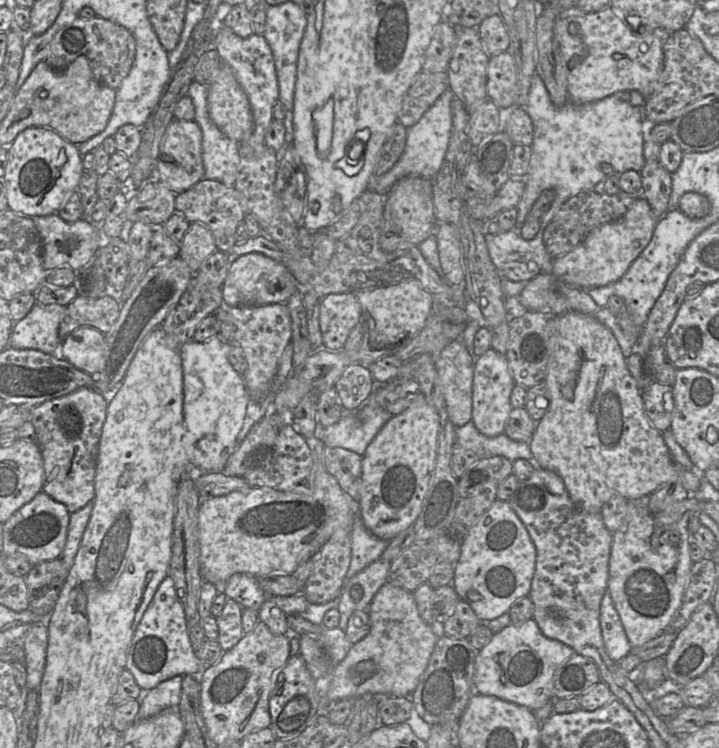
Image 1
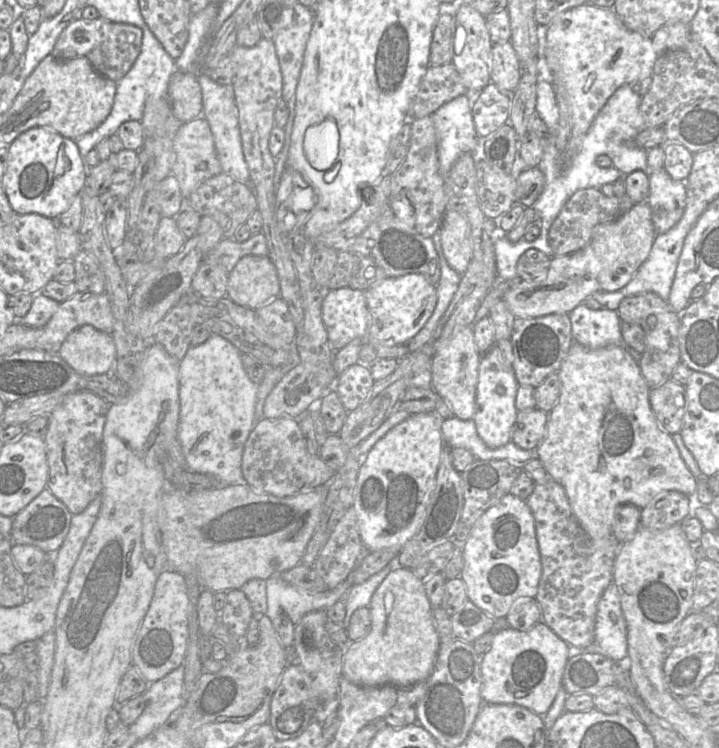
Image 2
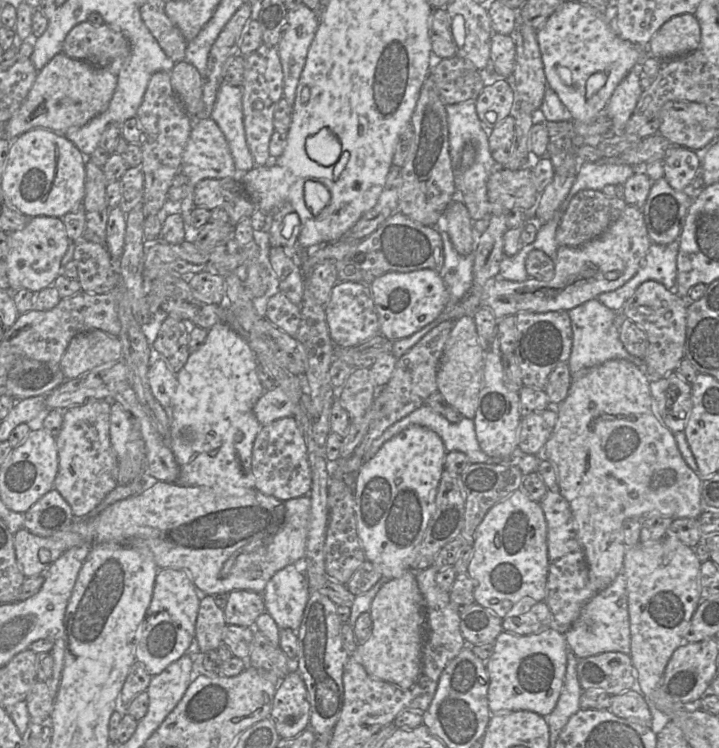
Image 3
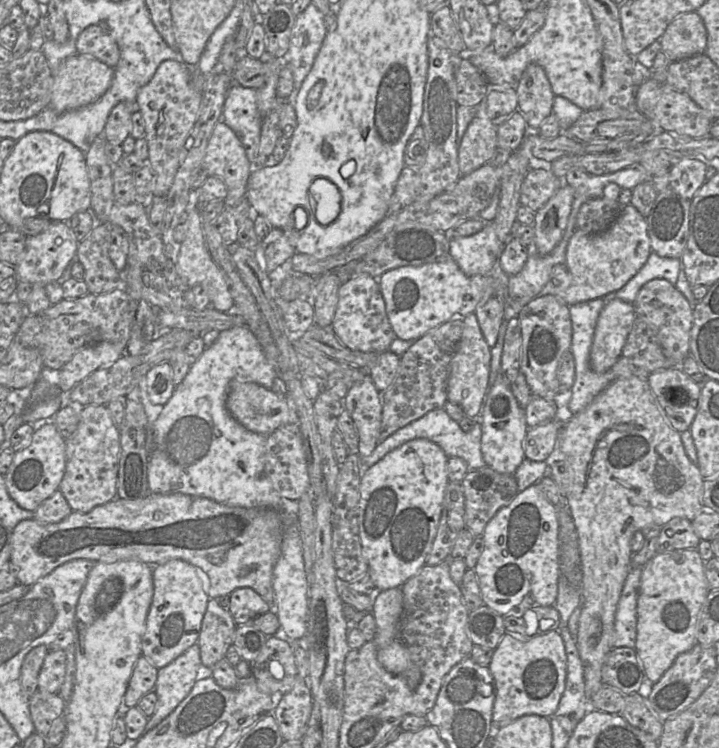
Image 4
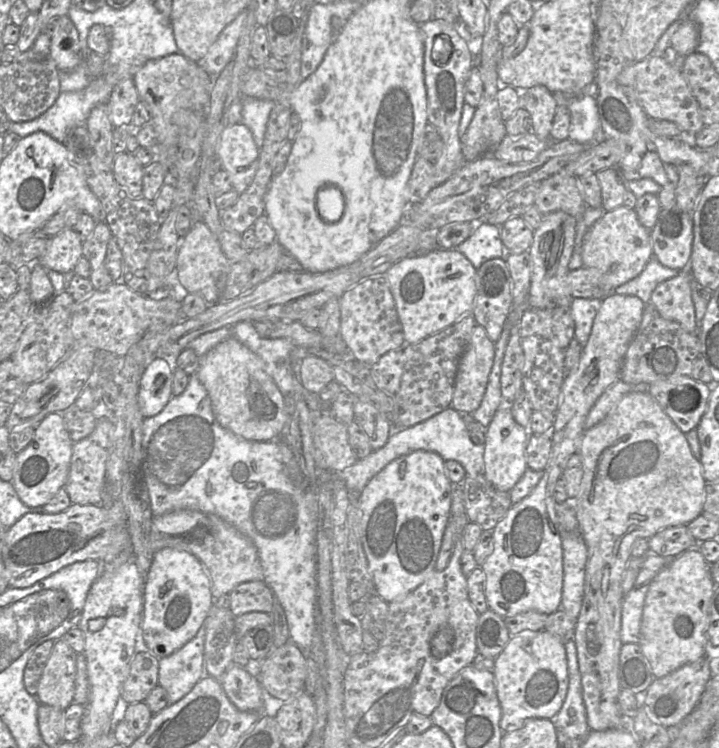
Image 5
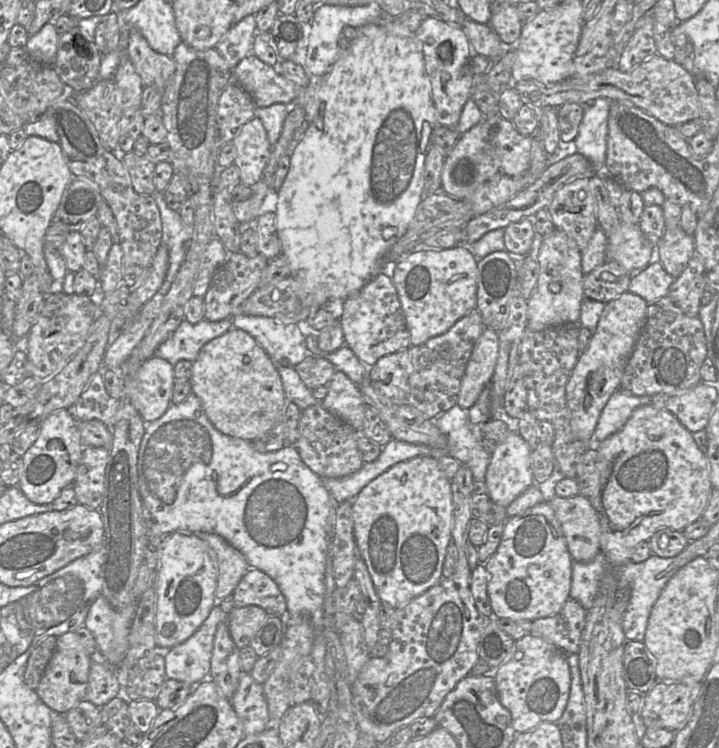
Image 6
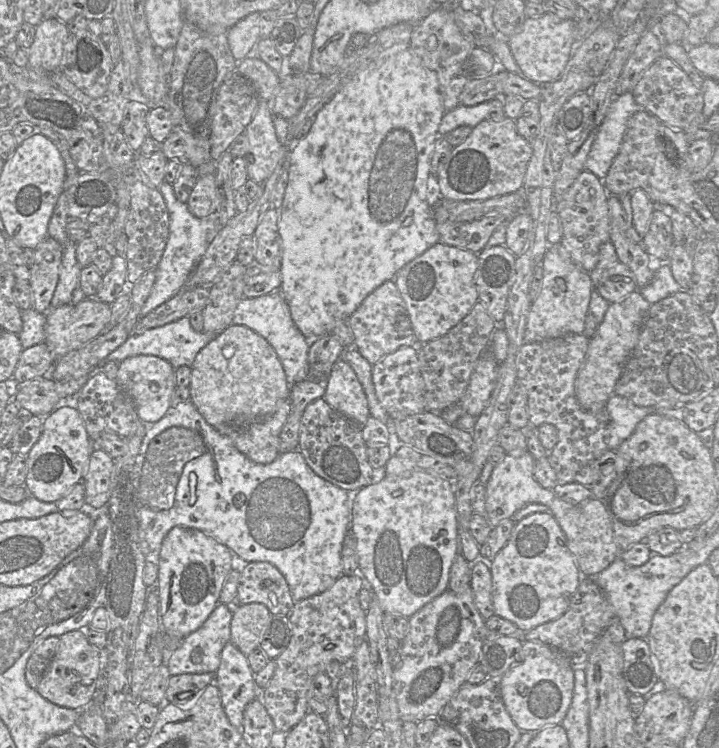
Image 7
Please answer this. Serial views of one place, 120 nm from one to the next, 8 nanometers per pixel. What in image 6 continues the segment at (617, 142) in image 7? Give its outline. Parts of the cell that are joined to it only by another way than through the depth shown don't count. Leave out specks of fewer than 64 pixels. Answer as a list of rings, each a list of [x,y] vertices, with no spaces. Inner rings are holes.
[[[597,98],[585,104],[584,115],[579,125],[578,135],[568,150],[586,157],[595,174],[603,174],[606,164],[608,118],[611,99]]]

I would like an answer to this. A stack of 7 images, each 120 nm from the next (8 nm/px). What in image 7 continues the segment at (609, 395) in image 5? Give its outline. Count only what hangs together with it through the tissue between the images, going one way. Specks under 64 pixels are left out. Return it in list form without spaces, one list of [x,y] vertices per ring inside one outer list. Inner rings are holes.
[[[615,393],[608,399],[606,410],[610,417],[607,426],[607,446],[610,450],[617,450],[633,434],[638,423],[656,411],[655,407],[636,406]]]

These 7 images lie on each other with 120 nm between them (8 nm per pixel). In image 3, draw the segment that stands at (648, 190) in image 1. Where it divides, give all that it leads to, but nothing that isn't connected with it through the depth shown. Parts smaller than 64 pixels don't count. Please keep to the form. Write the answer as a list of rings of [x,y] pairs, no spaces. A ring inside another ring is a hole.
[[[665,177],[652,182],[642,212],[652,243],[667,245],[679,239],[691,203],[690,191],[673,189]]]

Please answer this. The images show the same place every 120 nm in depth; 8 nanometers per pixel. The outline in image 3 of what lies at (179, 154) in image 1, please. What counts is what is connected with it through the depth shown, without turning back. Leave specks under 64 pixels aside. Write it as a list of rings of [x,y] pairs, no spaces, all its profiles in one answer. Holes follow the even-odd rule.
[[[193,119],[193,126],[182,155],[181,171],[188,177],[189,186],[186,196],[179,203],[179,212],[189,230],[191,213],[195,208],[194,189],[197,183],[206,178],[239,178],[240,174],[235,166],[227,140],[213,119]]]

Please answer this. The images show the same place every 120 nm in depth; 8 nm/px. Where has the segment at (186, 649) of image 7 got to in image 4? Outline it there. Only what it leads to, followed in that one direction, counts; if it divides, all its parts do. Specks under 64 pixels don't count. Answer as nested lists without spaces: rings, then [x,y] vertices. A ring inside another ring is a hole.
[[[195,643],[171,663],[158,669],[154,687],[157,703],[148,719],[146,732],[157,726],[187,697],[197,681],[201,665],[200,649]]]

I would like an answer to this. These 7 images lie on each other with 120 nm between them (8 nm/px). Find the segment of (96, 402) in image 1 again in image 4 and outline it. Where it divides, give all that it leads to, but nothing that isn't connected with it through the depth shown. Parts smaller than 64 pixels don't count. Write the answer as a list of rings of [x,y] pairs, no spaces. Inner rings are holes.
[[[86,405],[79,409],[79,423],[75,432],[66,439],[66,467],[59,490],[72,511],[86,513],[98,505],[117,497],[117,475],[120,456],[119,427],[114,423],[106,405]]]

